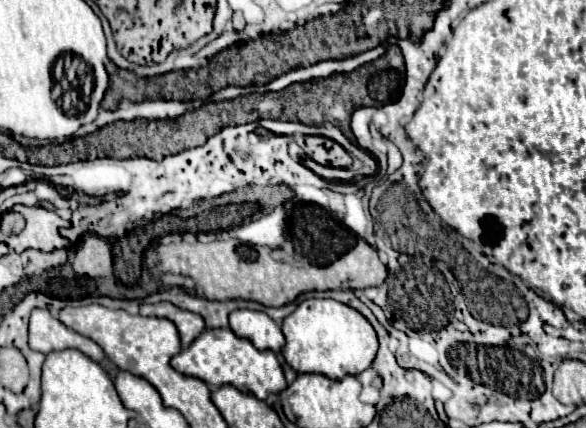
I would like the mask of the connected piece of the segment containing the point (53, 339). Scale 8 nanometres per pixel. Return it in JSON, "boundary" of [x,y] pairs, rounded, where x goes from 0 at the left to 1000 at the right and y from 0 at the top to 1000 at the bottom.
{"boundary":[[[56,722],[53,741],[49,741],[49,811],[56,820],[70,820],[70,825],[87,825],[87,820],[104,820],[104,815],[125,811],[166,848],[179,834],[176,815],[162,797],[111,764],[80,722]]]}

